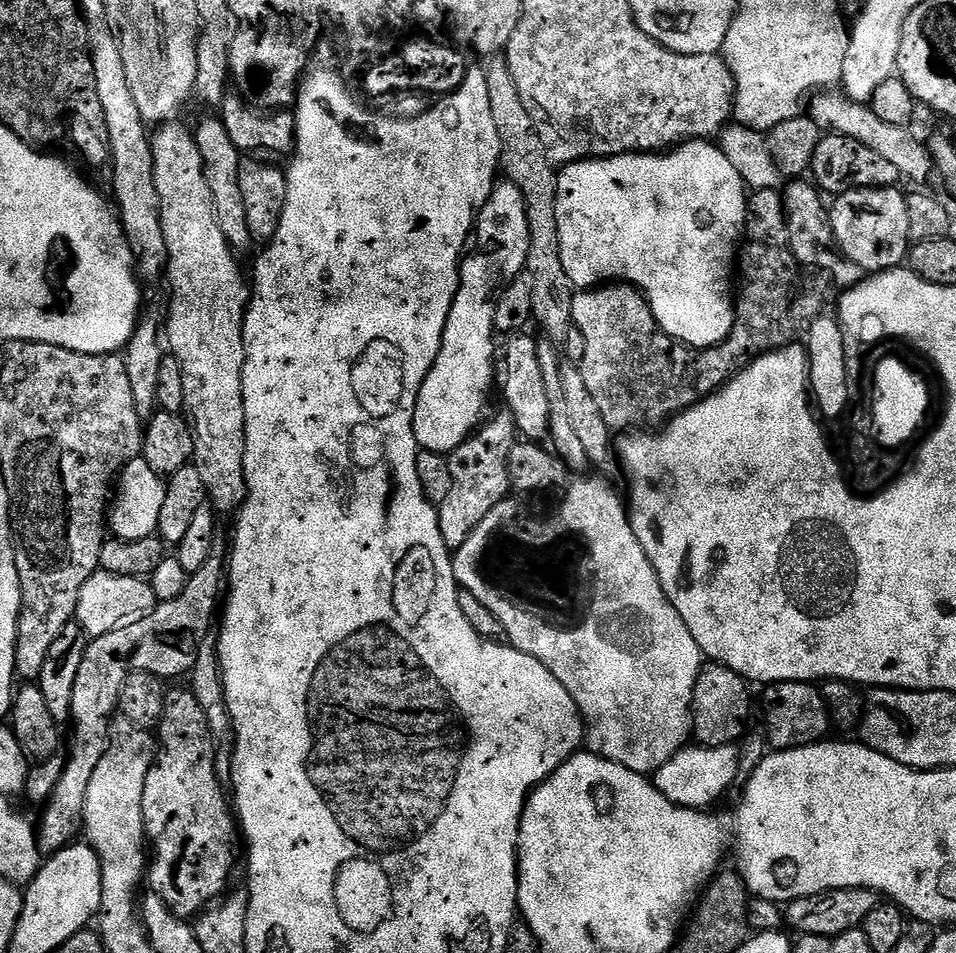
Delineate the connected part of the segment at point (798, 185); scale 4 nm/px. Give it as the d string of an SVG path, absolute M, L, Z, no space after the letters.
M796 178L791 181L788 189L783 189L784 197L784 224L788 228L787 243L797 258L806 259L812 263L813 269L827 272L828 277L836 283L837 289L847 290L853 284L860 283L862 273L860 267L850 262L836 247L836 239L832 233L832 221L830 219L830 208L826 203L815 183L804 178Z

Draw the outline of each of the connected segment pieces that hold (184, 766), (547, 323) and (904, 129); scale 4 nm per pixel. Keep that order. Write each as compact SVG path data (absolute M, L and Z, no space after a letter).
M191 687L167 689L164 713L158 723L158 748L160 753L146 778L146 790L142 794L144 831L150 845L150 871L146 880L149 885L152 883L151 891L156 893L174 915L196 918L225 895L224 887L227 886L228 879L232 876L232 867L236 864L238 820L229 797L228 800L224 797L224 788L220 785L219 774L216 773L218 745L206 722L206 714L202 706L198 706L198 698Z
M492 58L487 61L488 93L490 94L490 114L494 114L494 126L498 126L500 139L500 163L509 181L517 184L524 195L524 204L528 208L530 226L530 246L526 271L534 278L534 313L535 323L544 327L543 335L553 342L567 341L573 332L572 298L574 289L566 270L562 270L562 254L558 242L558 218L556 217L556 177L557 169L549 160L534 130L534 122L514 86L514 78L508 69L507 59Z
M821 90L811 97L806 108L807 115L820 129L828 134L839 134L846 138L854 138L854 142L862 142L862 146L870 146L881 158L887 158L900 171L905 181L913 180L913 185L924 186L934 176L932 154L927 143L924 144L908 126L893 126L891 122L882 122L878 114L867 103L849 100L840 90Z

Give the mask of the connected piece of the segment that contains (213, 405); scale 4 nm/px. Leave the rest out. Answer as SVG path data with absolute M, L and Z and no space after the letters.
M165 122L151 133L152 161L154 162L154 186L158 186L158 202L160 203L160 217L162 218L162 234L166 238L166 254L168 262L166 265L166 280L168 276L168 288L172 291L172 309L166 312L166 344L171 355L178 358L182 366L182 383L186 385L186 409L187 419L192 425L194 434L194 454L192 455L194 467L198 474L202 474L204 491L213 509L217 513L235 513L248 498L248 487L244 481L244 455L246 454L246 430L244 429L244 395L242 394L242 370L244 369L244 313L248 311L250 299L250 284L246 279L246 272L240 269L236 261L237 253L228 243L226 234L220 225L220 219L214 206L214 198L210 194L210 186L206 182L202 154L196 145L196 138L191 127L180 124L181 122Z

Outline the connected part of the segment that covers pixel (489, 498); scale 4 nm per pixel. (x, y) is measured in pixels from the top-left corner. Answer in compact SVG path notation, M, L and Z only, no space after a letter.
M503 415L496 416L493 420L491 417L487 422L481 424L468 439L459 444L448 456L450 478L452 479L450 482L450 494L446 494L446 502L438 505L438 511L442 538L449 550L461 548L474 534L478 522L482 522L482 518L486 518L486 514L489 514L494 506L498 506L499 503L509 499L508 459L510 458L510 450L518 442L518 433L516 423L512 421L511 415Z

